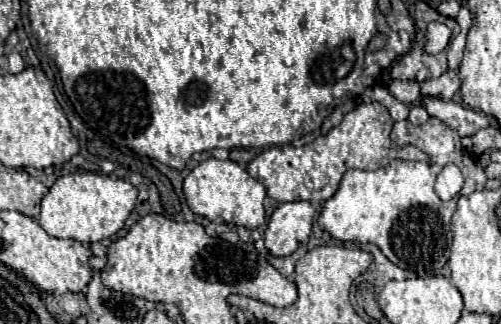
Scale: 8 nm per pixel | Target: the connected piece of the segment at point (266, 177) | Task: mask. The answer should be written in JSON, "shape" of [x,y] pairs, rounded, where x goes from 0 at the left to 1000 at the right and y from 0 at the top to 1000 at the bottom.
{"shape":[[[756,315],[717,321],[709,340],[685,358],[677,389],[661,395],[653,414],[637,420],[621,444],[597,457],[581,444],[541,451],[537,463],[521,469],[497,500],[493,531],[529,574],[533,605],[549,623],[645,623],[673,593],[677,556],[689,525],[749,525],[776,506],[780,395],[784,364],[776,358],[768,327],[760,327]]]}

